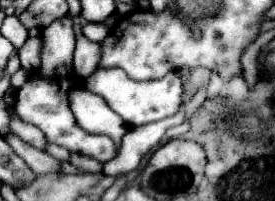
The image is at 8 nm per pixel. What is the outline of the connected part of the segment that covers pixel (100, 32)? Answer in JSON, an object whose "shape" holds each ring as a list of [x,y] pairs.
{"shape":[[[85,24],[83,26],[83,34],[87,36],[87,40],[91,42],[101,42],[107,34],[109,34],[109,28],[105,24]]]}

